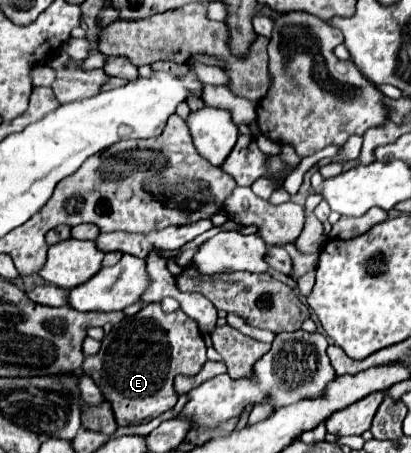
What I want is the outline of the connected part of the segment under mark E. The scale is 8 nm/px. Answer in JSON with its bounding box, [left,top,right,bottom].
[83,303,205,425]

